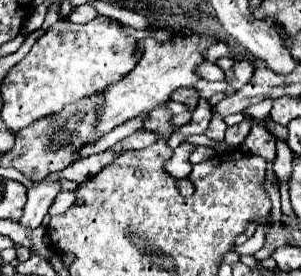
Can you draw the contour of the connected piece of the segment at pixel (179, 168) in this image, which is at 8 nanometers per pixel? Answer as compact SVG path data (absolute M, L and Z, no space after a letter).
M188 141L180 143L180 145L174 149L174 153L172 153L172 159L164 165L164 169L166 169L170 175L174 175L174 177L184 179L184 177L192 171L189 157L194 149L196 149L194 143L188 143Z

